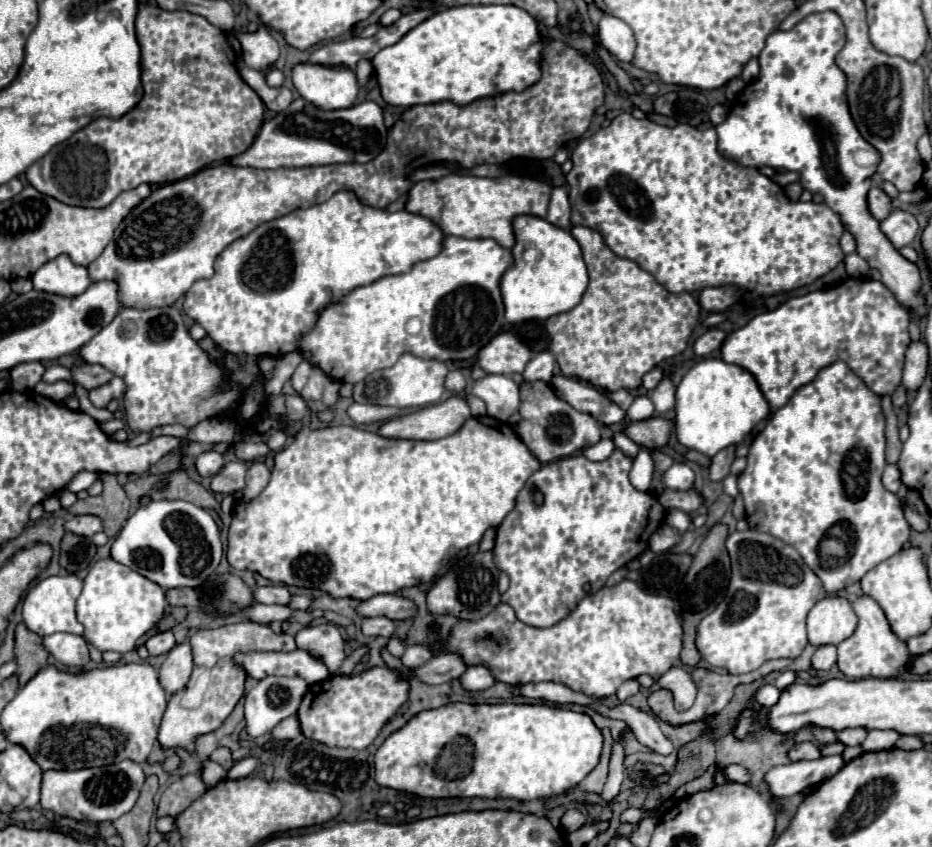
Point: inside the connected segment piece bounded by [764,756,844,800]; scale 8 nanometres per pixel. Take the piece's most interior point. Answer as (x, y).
(782, 781)

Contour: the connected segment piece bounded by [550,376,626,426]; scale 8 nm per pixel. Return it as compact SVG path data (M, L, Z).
M554 376L550 386L572 408L586 412L586 414L592 414L600 424L606 424L606 426L620 424L626 416L626 412L618 404L608 400L604 394L600 394L590 384L578 382L578 380L568 378L568 376Z

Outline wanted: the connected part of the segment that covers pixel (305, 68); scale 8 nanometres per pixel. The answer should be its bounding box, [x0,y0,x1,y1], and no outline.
[292,64,358,110]

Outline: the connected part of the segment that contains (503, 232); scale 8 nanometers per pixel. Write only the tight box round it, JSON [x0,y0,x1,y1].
[408,174,552,248]

